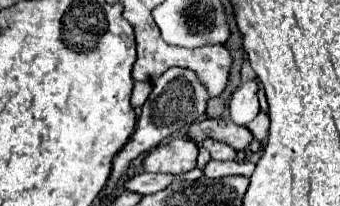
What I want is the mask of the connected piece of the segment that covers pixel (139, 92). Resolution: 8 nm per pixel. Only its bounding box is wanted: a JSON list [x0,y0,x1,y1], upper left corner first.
[130,82,152,108]

